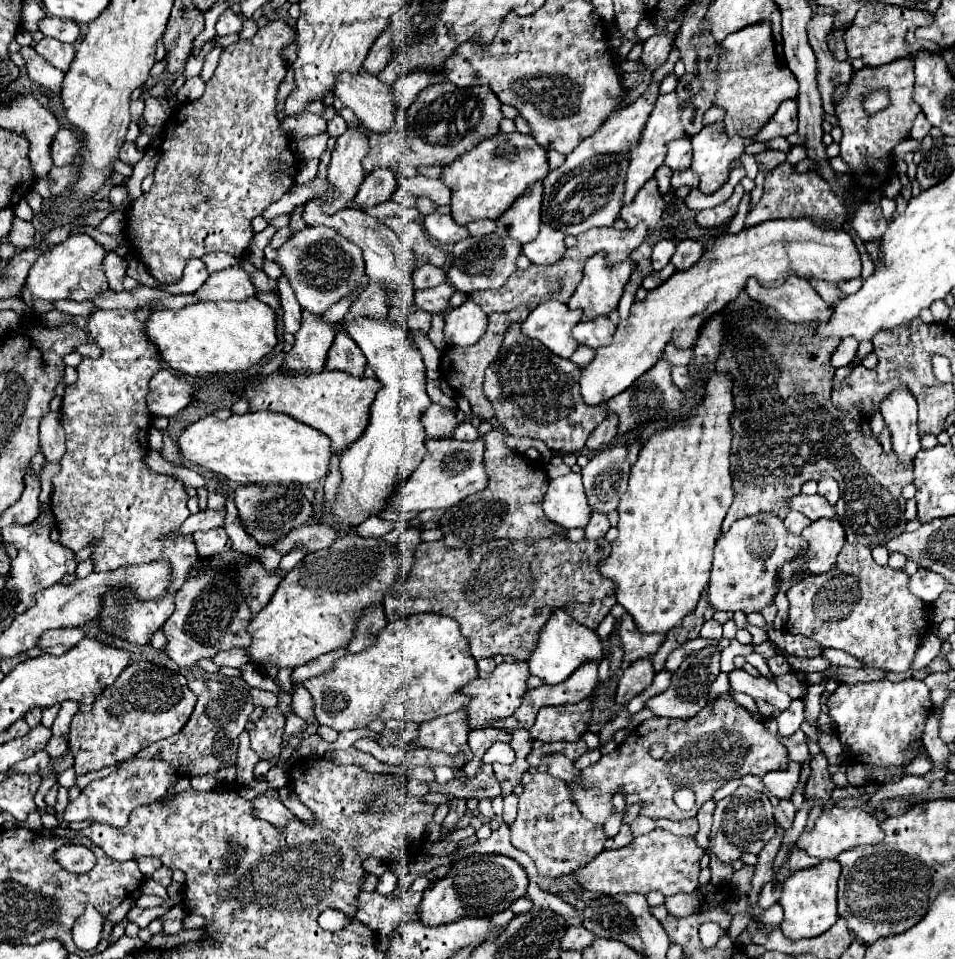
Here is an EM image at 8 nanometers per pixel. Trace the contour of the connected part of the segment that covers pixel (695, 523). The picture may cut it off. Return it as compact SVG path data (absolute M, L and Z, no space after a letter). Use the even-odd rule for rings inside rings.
M713 371L705 381L703 403L697 405L685 421L679 421L677 425L669 425L663 431L653 433L653 437L639 451L637 463L631 467L629 487L621 495L621 501L619 501L619 525L617 525L619 537L613 541L613 549L611 549L609 559L601 561L599 571L605 577L617 581L617 585L619 585L617 603L621 603L627 609L627 613L635 619L641 633L667 633L673 627L681 625L681 619L697 607L703 589L709 585L709 567L711 567L711 561L713 561L713 547L715 547L717 537L721 535L721 523L723 523L723 519L725 519L725 515L727 515L727 511L733 503L733 479L731 479L731 473L729 473L729 443L733 439L733 429L729 427L729 415L733 415L733 385L729 383L729 379L725 379L725 375L717 375L717 371Z

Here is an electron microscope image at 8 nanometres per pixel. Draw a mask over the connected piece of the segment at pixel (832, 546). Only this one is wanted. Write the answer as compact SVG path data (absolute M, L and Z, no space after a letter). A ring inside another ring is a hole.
M817 519L805 531L803 537L809 541L809 551L781 569L781 575L791 575L803 569L813 571L813 575L825 573L835 565L835 559L845 543L845 531L841 523L833 519Z

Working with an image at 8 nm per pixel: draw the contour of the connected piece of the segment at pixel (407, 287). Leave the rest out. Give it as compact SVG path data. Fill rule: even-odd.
M313 199L305 205L303 215L305 215L305 221L309 225L331 227L331 229L339 231L343 237L347 237L349 241L353 241L357 247L361 247L365 267L367 267L367 277L371 281L379 281L387 291L387 303L389 303L387 321L401 325L405 329L405 333L411 337L409 317L419 311L415 305L415 299L413 299L415 289L413 289L413 281L411 281L411 273L413 273L413 251L411 251L411 247L405 245L401 239L397 239L397 235L385 223L369 217L365 211L359 211L359 209L347 207L347 209L341 209L329 217L321 211L321 201Z

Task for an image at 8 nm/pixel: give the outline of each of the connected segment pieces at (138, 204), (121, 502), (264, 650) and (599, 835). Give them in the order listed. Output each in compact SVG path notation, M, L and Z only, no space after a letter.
M271 21L253 39L229 45L221 53L203 97L171 113L173 117L165 127L171 133L161 143L161 159L153 173L155 183L149 193L131 203L125 227L127 241L137 249L141 261L159 283L169 285L179 281L189 259L213 251L241 257L253 237L253 217L261 215L265 207L279 201L295 185L297 159L289 147L287 133L281 131L281 123L275 117L275 97L287 73L287 61L281 57L281 49L293 41L295 31L285 21Z
M151 307L133 311L133 313L123 309L113 309L113 311L97 309L87 319L89 335L103 349L103 355L99 359L85 357L83 363L77 367L79 379L65 389L63 405L61 405L61 423L67 437L67 451L61 459L61 471L53 477L53 495L49 503L51 513L55 517L55 527L59 529L59 535L61 535L59 537L61 545L77 553L79 549L95 543L95 549L91 553L95 573L115 571L119 567L141 565L141 563L151 563L161 559L165 559L169 567L173 567L173 579L171 579L169 591L161 599L141 601L131 589L115 589L103 595L101 611L97 619L99 627L107 631L109 635L123 637L125 641L137 643L137 645L147 645L151 641L151 635L163 627L165 619L169 619L169 615L173 613L175 593L181 589L189 569L199 559L193 537L175 535L181 523L191 515L187 509L189 495L183 491L183 483L169 475L157 475L149 471L143 461L149 451L147 431L151 423L145 395L149 393L149 387L147 387L149 379L161 369L157 349L153 347L153 343L149 343L145 333L145 319L151 311L153 311Z
M357 533L341 535L331 547L305 555L281 579L267 607L253 617L249 659L253 663L273 663L279 669L295 669L323 653L345 647L353 637L361 611L383 603L383 595L399 581L401 567L397 545L377 537L359 537Z
M537 773L527 783L525 791L519 797L519 813L515 819L515 829L511 829L511 843L525 851L537 871L543 877L561 877L573 873L577 867L583 867L605 849L607 835L603 827L587 821L571 801L571 789L565 781L551 777L549 773Z

